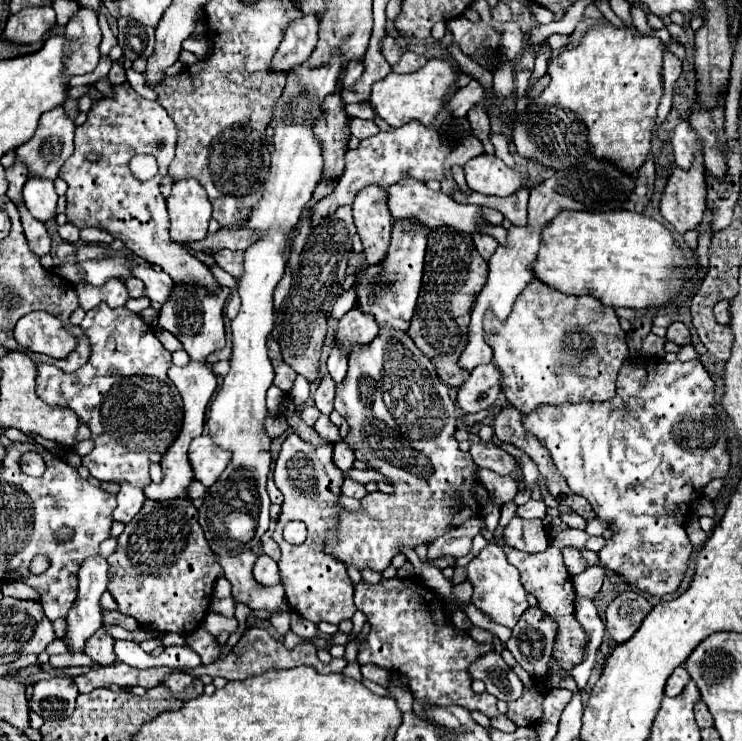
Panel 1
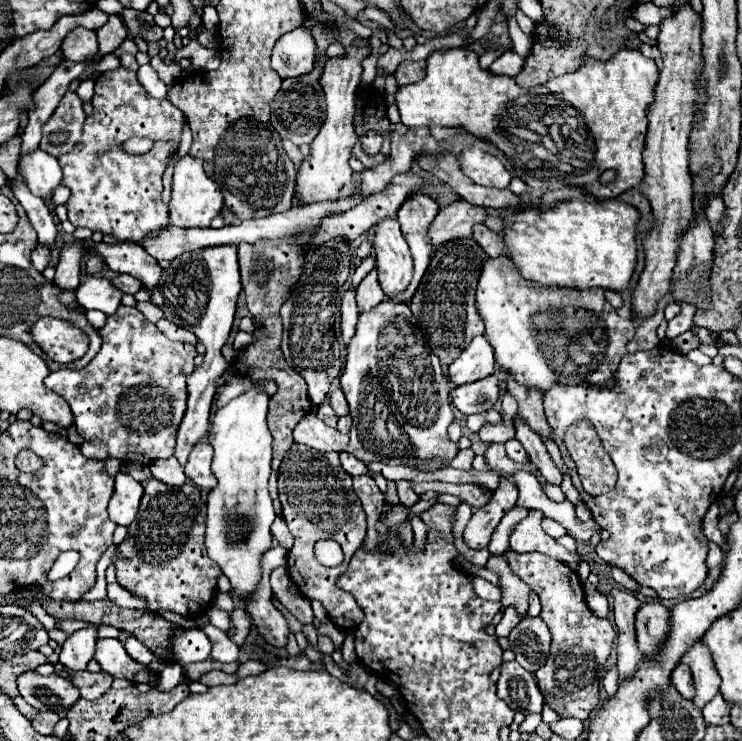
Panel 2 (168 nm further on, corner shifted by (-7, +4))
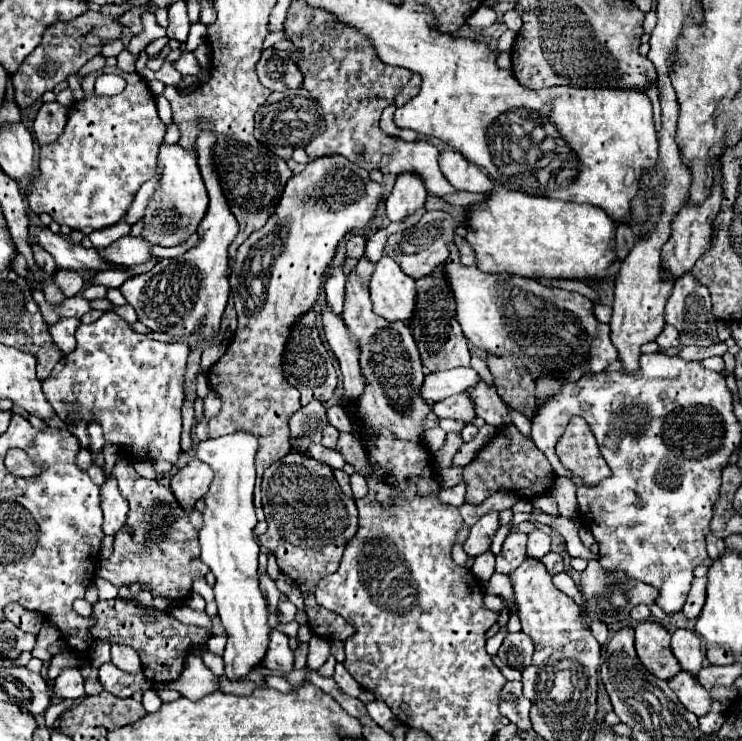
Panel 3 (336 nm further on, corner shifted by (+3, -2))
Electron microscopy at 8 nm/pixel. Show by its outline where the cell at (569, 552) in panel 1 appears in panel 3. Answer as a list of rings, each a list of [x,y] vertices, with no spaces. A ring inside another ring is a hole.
[[[542,530],[528,534],[527,556],[541,560],[551,549],[551,538]]]

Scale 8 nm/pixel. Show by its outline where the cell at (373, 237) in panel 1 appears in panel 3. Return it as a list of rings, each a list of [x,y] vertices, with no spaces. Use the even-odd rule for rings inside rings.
[[[384,254],[370,280],[370,296],[374,312],[386,320],[410,320],[416,300],[414,280],[402,272],[402,268]]]

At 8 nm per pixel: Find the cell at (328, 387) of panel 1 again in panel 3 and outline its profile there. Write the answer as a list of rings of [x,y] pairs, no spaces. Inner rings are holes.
[[[340,404],[328,406],[326,416],[328,416],[328,422],[330,422],[334,428],[338,428],[340,432],[350,432],[350,430],[352,430],[352,426],[350,426],[350,418],[348,418],[346,410],[344,410]]]

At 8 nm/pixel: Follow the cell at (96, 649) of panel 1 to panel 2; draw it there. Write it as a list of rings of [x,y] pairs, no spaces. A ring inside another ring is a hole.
[[[104,638],[96,642],[96,654],[94,660],[100,664],[100,668],[114,676],[114,678],[126,678],[130,684],[136,684],[136,674],[148,670],[142,664],[136,664],[136,660],[132,660],[122,644],[114,638]]]

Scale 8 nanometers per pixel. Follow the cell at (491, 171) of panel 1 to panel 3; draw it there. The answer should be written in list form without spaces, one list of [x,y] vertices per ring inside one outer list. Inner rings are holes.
[[[456,150],[440,152],[440,168],[446,180],[456,190],[466,190],[466,192],[492,192],[494,190],[492,178],[482,168],[468,162]]]

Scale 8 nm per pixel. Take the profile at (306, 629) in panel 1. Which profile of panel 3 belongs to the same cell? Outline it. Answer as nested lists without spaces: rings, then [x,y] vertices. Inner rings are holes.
[[[286,600],[286,602],[278,602],[278,620],[280,620],[282,624],[292,622],[294,616],[296,616],[296,606],[294,606],[290,600]]]

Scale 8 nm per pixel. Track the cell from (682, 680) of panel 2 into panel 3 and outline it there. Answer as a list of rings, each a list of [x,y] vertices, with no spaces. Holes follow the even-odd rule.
[[[684,670],[668,680],[668,686],[676,692],[682,706],[696,716],[704,716],[710,710],[710,694]]]

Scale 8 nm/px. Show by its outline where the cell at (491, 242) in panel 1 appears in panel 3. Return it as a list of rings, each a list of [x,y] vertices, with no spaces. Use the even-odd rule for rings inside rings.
[[[456,236],[454,238],[454,244],[456,244],[456,248],[460,250],[460,258],[462,258],[462,264],[466,264],[466,266],[472,266],[472,264],[476,264],[476,254],[474,254],[474,250],[472,250],[472,246],[462,238],[462,236]]]

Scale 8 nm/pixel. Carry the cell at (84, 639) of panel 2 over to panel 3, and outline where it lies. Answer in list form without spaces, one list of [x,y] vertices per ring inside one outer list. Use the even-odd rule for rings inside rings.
[[[68,666],[60,670],[58,678],[54,680],[54,694],[70,700],[84,696],[84,678],[78,666]]]

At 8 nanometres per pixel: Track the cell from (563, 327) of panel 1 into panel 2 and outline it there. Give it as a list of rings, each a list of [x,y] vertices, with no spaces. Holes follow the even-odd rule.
[[[504,254],[498,256],[498,258],[488,258],[488,260],[484,260],[482,270],[480,270],[478,288],[476,288],[476,308],[478,308],[478,314],[480,314],[482,322],[484,322],[484,326],[486,326],[484,336],[488,338],[488,342],[490,342],[492,348],[494,348],[496,364],[502,366],[504,370],[510,370],[510,372],[514,374],[514,378],[516,378],[520,384],[530,386],[530,388],[536,386],[536,388],[540,388],[540,390],[544,390],[544,392],[550,390],[550,388],[556,386],[556,384],[578,384],[578,382],[582,382],[580,376],[584,376],[584,382],[588,382],[588,384],[612,384],[614,368],[616,368],[616,364],[622,360],[622,356],[626,354],[626,344],[632,340],[632,336],[634,336],[634,332],[636,332],[634,322],[632,322],[632,320],[626,320],[626,318],[620,318],[620,316],[616,314],[616,310],[606,302],[604,290],[600,290],[600,288],[596,288],[596,290],[582,290],[578,300],[576,300],[576,288],[548,288],[548,290],[546,290],[544,286],[540,286],[540,284],[536,284],[536,282],[524,280],[524,278],[514,270],[512,262],[506,260]]]

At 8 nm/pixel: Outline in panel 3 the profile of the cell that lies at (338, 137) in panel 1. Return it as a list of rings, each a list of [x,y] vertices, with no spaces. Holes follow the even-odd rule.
[[[320,156],[314,158],[306,164],[306,168],[300,174],[294,174],[284,192],[282,198],[270,216],[270,220],[254,234],[248,236],[248,240],[238,248],[232,274],[230,274],[230,288],[232,288],[232,298],[236,304],[238,312],[238,330],[234,334],[234,340],[230,342],[226,354],[210,368],[208,380],[212,390],[222,398],[222,410],[216,418],[210,420],[208,432],[212,438],[230,434],[238,428],[250,430],[256,434],[260,448],[256,454],[256,492],[254,492],[254,504],[256,508],[262,506],[260,502],[260,480],[264,470],[286,456],[292,448],[288,444],[290,430],[288,430],[288,420],[290,416],[300,410],[300,394],[294,386],[290,386],[282,374],[282,352],[284,352],[284,342],[286,334],[290,332],[290,326],[294,320],[308,312],[318,298],[318,292],[322,288],[322,276],[330,268],[338,244],[344,240],[346,234],[350,232],[360,232],[368,226],[368,222],[376,216],[376,208],[384,196],[382,186],[372,182],[366,172],[354,172],[356,166],[352,166],[346,158],[342,156]]]

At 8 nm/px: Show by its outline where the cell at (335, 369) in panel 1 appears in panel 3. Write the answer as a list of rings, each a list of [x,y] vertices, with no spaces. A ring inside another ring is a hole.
[[[332,268],[330,270],[330,278],[324,284],[324,292],[326,292],[328,306],[334,310],[334,314],[342,316],[344,294],[346,294],[346,276],[344,276],[342,268]]]

